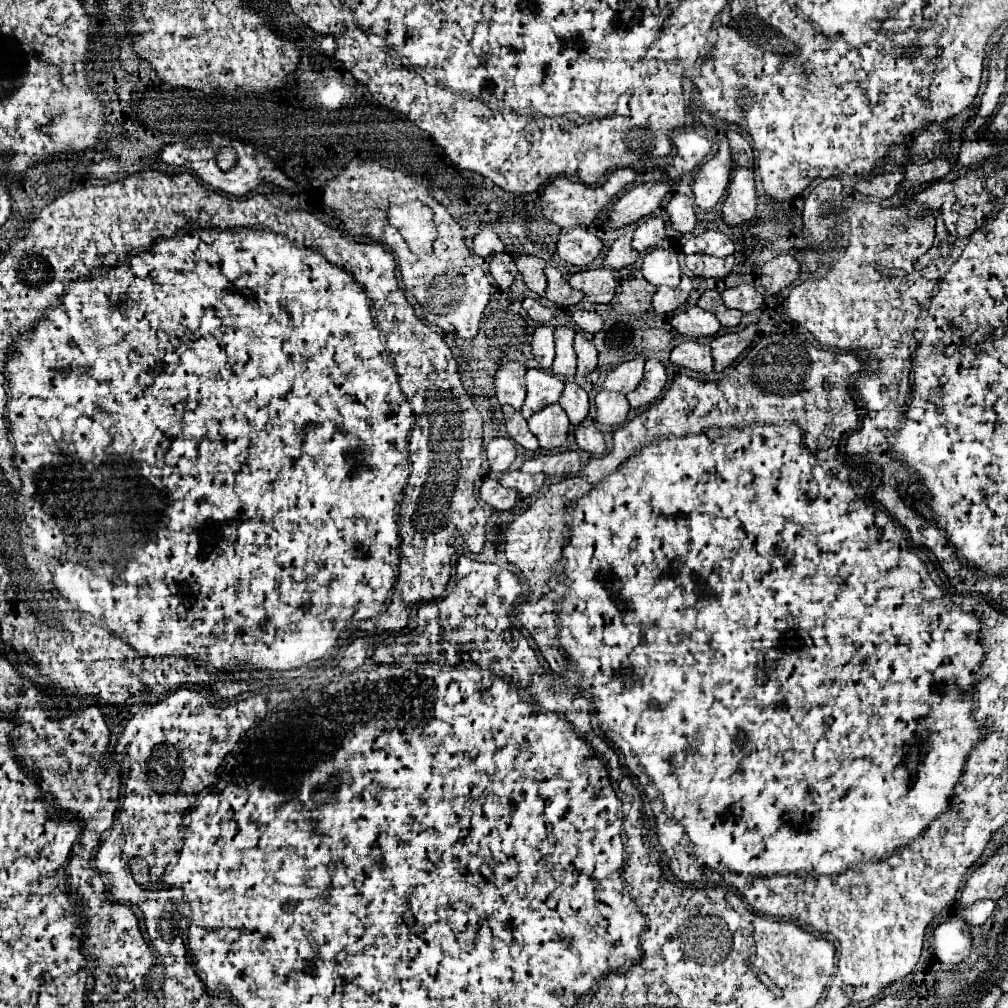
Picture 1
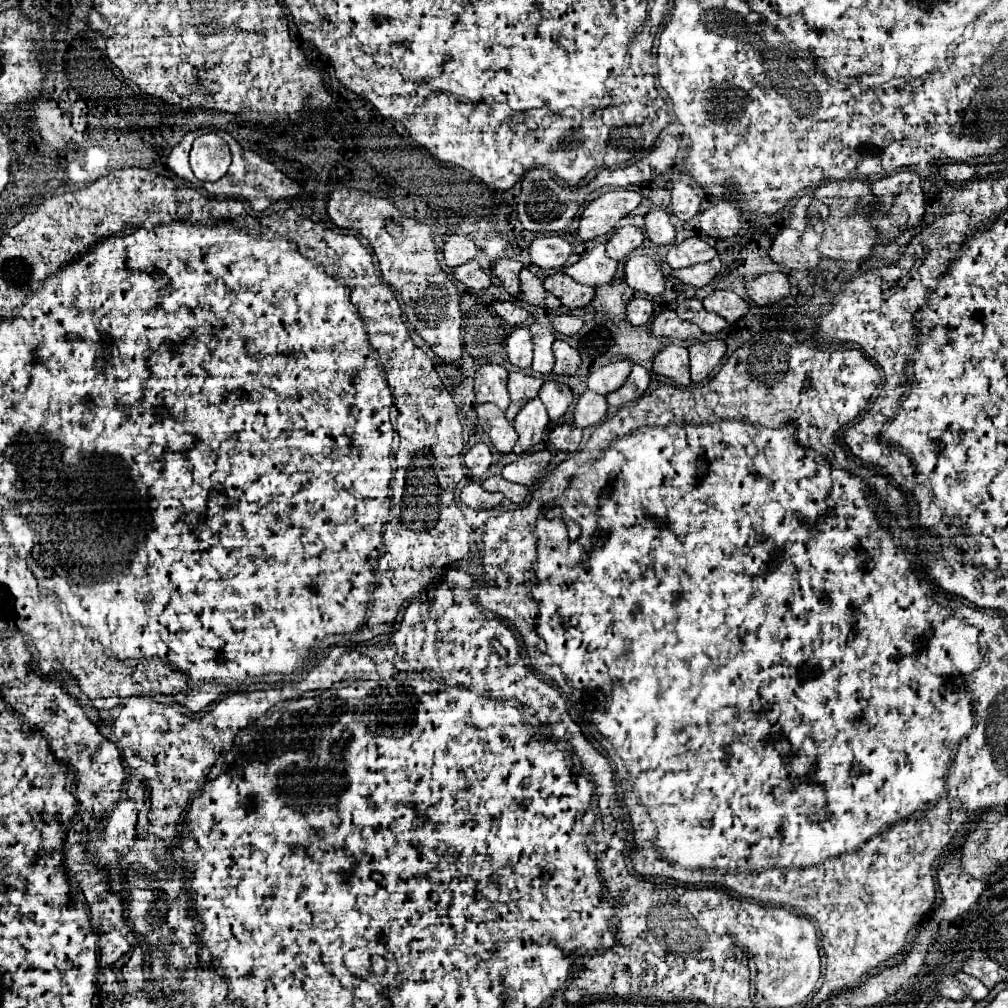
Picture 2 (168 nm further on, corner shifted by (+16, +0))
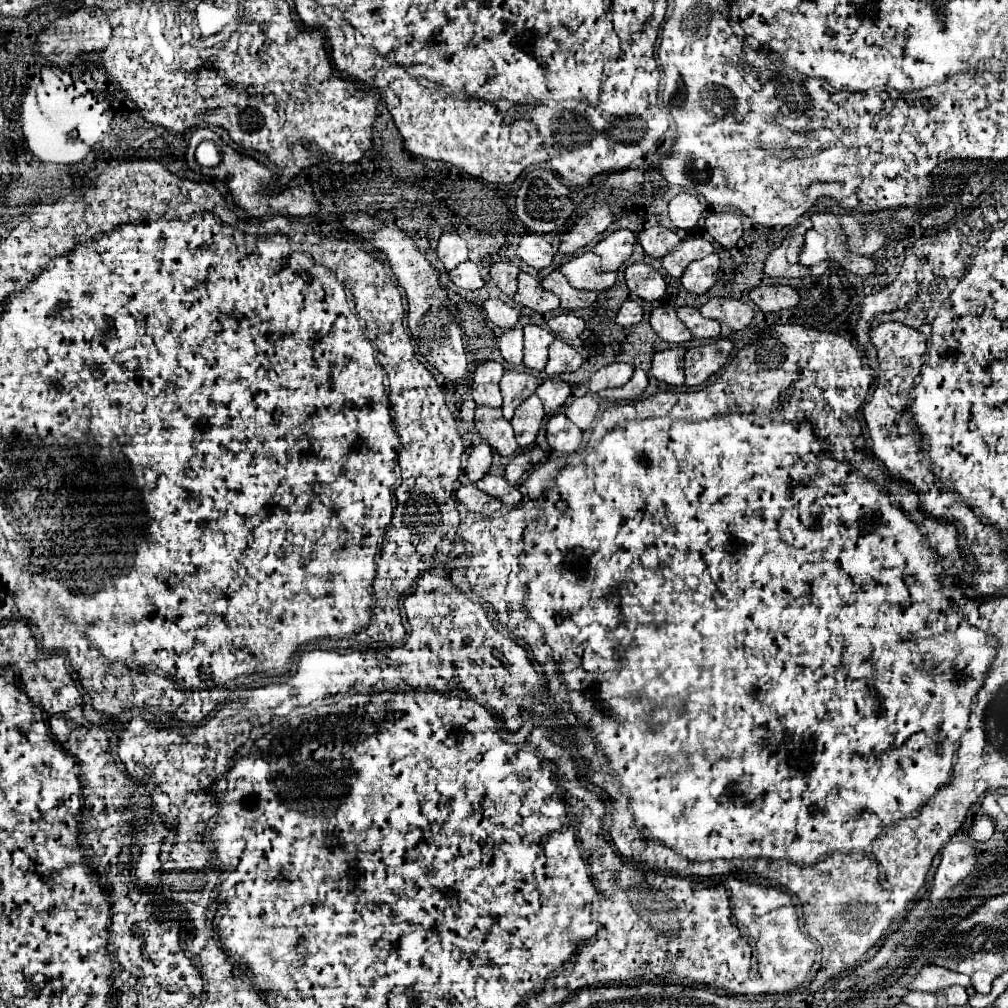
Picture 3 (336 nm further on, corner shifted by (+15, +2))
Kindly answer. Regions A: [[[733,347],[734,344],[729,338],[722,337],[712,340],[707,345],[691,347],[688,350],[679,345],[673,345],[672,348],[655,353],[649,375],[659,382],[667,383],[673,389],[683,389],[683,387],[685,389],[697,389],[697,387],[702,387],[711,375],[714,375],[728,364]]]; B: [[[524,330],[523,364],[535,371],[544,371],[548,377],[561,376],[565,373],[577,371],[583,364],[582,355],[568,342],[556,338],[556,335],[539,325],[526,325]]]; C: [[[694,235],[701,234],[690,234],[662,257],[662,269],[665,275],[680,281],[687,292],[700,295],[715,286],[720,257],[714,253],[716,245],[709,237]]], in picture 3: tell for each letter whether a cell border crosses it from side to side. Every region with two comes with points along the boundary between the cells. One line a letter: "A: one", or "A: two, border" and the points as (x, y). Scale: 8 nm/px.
A: two, border (686, 350), (683, 356), (684, 386)
B: two, border (555, 337), (548, 345), (547, 361), (544, 370)
C: two, border (713, 253), (693, 260), (684, 269), (679, 279)

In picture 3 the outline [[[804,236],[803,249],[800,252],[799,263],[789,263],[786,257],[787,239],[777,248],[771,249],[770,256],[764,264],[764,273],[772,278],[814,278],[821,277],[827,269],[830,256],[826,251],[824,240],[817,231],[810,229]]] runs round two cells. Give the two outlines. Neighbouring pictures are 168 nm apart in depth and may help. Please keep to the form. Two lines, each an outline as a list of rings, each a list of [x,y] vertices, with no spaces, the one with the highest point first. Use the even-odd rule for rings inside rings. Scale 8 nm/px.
[[[810,229],[804,236],[803,249],[800,252],[799,263],[812,267],[822,261],[830,260],[830,256],[826,251],[824,240],[817,231]]]
[[[787,239],[781,242],[777,248],[771,249],[770,256],[767,256],[767,259],[764,264],[764,273],[768,277],[772,278],[814,278],[821,277],[821,273],[827,269],[827,260],[818,262],[817,265],[812,267],[801,265],[801,263],[789,263],[786,257],[787,250]]]

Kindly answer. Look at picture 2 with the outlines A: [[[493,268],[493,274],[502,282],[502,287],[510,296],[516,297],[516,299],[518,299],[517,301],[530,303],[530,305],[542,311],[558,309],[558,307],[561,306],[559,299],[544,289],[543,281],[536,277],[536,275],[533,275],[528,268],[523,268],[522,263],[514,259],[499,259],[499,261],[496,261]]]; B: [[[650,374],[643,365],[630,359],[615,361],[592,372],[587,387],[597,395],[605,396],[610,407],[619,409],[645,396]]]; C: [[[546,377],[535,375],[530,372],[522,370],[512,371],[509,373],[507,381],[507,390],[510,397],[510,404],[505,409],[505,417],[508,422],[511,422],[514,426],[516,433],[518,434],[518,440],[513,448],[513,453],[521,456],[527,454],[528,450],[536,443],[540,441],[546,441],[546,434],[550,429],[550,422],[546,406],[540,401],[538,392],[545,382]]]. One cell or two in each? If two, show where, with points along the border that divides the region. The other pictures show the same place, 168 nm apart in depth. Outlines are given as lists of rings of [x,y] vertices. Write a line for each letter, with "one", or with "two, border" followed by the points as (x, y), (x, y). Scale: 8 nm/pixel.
A: two, border (523, 268), (518, 274), (519, 288), (516, 296)
B: two, border (635, 364), (630, 369), (626, 380), (605, 396)
C: two, border (537, 396), (534, 396), (515, 415), (513, 422)

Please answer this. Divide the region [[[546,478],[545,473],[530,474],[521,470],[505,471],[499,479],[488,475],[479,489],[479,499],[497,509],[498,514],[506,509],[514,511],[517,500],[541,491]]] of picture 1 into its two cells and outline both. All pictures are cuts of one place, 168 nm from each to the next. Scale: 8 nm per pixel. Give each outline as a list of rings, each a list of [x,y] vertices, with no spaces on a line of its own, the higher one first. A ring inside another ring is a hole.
[[[505,471],[499,478],[499,483],[509,489],[514,489],[520,494],[520,497],[529,496],[531,493],[537,493],[543,488],[544,480],[547,478],[545,473],[523,473],[518,471]]]
[[[488,475],[483,480],[479,495],[479,499],[491,505],[495,510],[497,509],[498,514],[502,514],[502,511],[506,511],[506,509],[514,511],[515,504],[520,498],[520,494],[516,490],[504,487],[499,483],[499,479],[495,479],[492,475]]]

